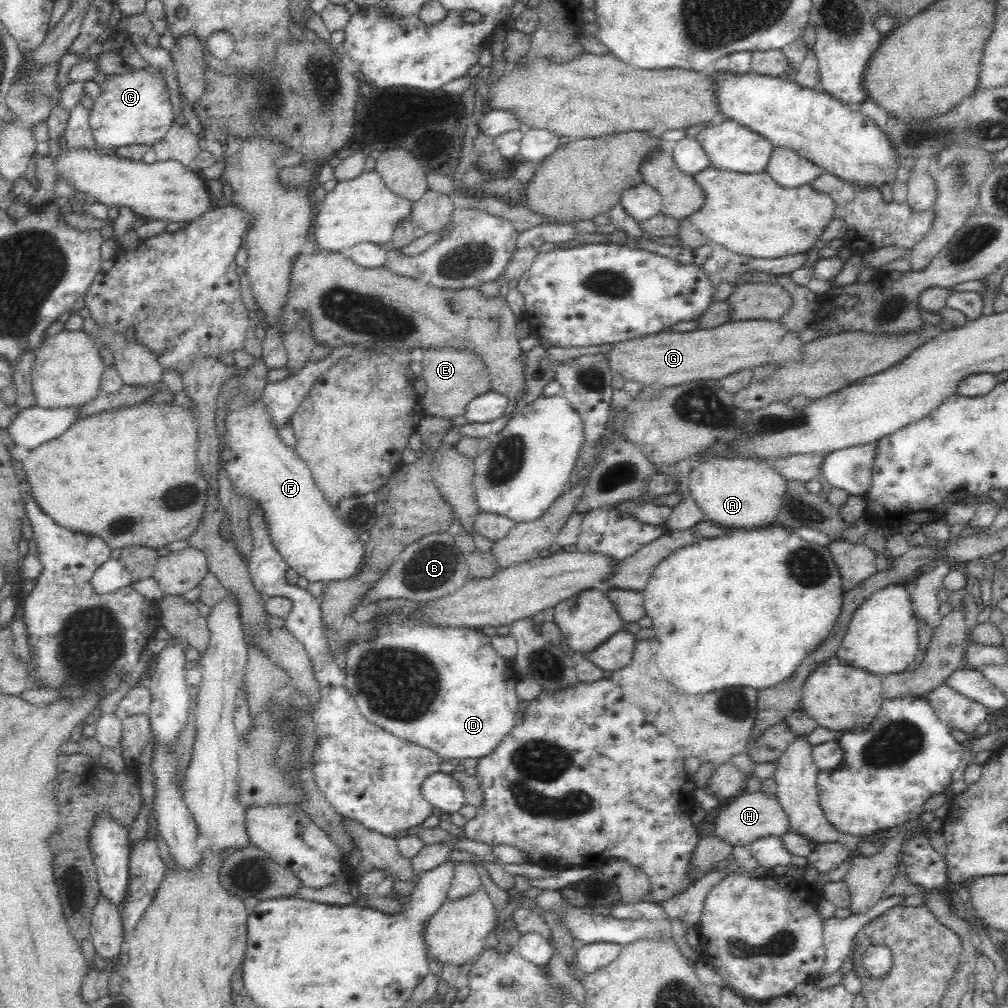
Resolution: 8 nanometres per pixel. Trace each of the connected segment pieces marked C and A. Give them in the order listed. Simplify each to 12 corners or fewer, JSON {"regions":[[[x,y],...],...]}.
{"regions":[[[151,65],[104,74],[88,124],[100,148],[152,146],[174,124]],[[718,458],[689,488],[718,526],[776,524],[786,478],[767,462]]]}

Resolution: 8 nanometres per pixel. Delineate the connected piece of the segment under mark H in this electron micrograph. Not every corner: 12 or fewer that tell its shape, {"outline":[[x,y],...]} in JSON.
{"outline":[[742,793],[710,835],[732,846],[789,831],[775,796]]}

